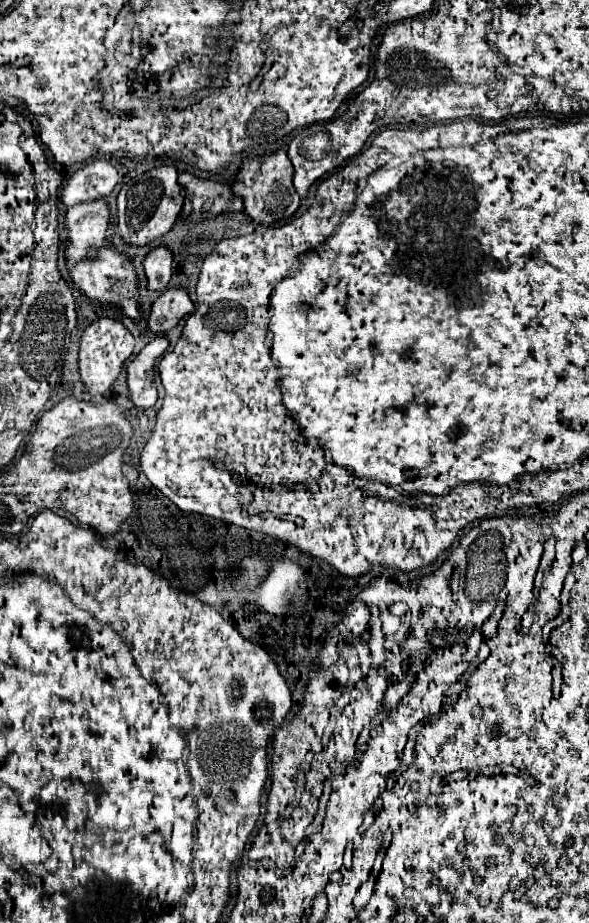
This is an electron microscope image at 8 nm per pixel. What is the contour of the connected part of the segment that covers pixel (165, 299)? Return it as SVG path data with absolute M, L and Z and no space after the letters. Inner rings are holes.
M167 289L151 307L151 315L147 319L149 331L155 335L165 335L183 319L183 315L191 311L193 303L183 289Z

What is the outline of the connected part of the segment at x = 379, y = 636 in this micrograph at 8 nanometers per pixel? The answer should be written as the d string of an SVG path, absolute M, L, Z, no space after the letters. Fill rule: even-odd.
M368 604L369 611L371 611L370 619L370 653L372 656L378 657L375 658L375 668L378 667L378 663L381 663L385 659L384 655L384 635L382 631L382 622L380 620L380 612L376 606L371 606ZM377 665L377 666L376 666Z

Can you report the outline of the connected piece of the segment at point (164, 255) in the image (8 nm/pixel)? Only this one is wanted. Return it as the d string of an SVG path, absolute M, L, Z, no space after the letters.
M167 247L153 249L145 259L145 275L149 291L163 291L171 281L171 251Z

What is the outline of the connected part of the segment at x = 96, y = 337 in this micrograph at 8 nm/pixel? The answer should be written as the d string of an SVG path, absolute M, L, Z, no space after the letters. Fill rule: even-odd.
M99 319L81 337L81 347L79 347L79 375L83 385L87 387L89 395L105 395L113 381L119 377L123 363L131 357L133 353L133 335L113 319Z

